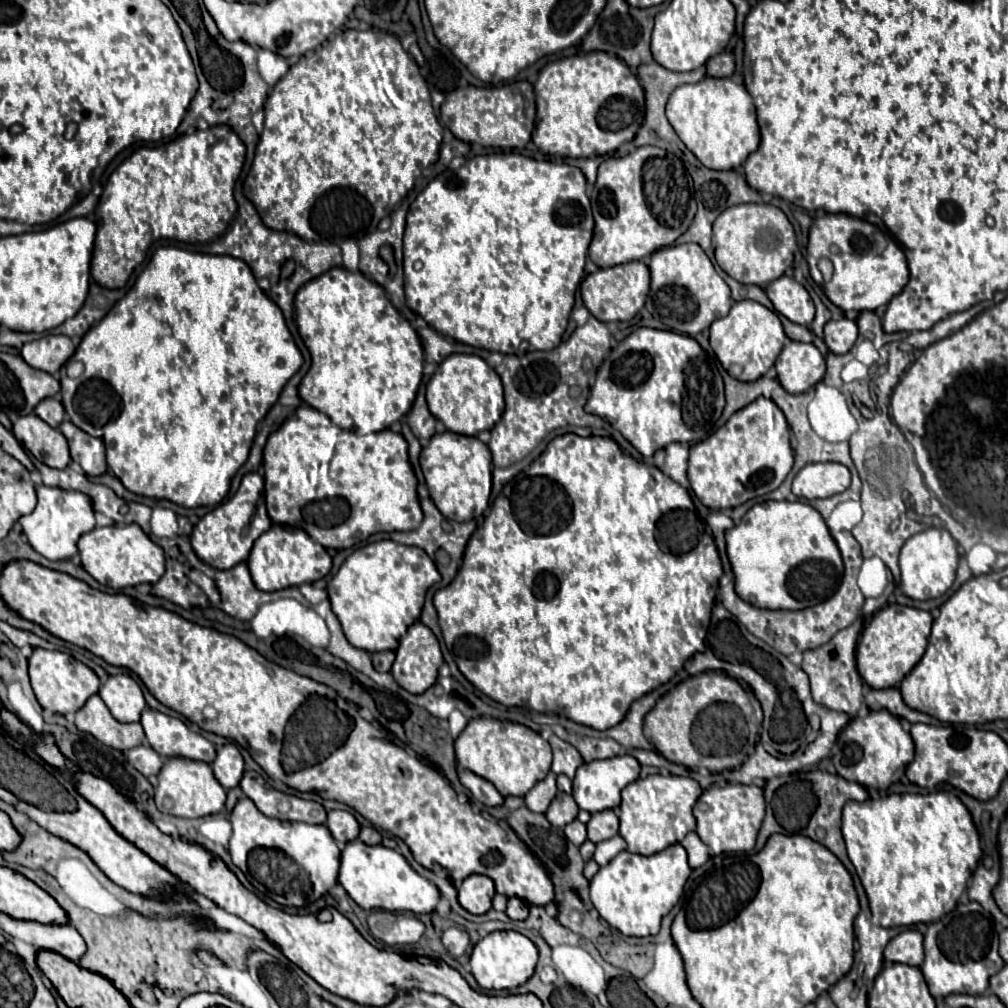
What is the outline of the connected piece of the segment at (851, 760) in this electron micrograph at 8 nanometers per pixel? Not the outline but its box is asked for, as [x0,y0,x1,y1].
[830,709,914,789]

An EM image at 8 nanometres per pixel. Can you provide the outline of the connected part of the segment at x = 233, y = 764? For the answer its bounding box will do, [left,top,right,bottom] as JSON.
[212,743,244,789]

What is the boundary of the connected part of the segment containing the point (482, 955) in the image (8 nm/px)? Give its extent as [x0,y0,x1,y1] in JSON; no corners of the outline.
[470,931,538,989]

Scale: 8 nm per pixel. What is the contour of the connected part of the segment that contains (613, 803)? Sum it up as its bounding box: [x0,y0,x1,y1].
[574,755,640,813]

